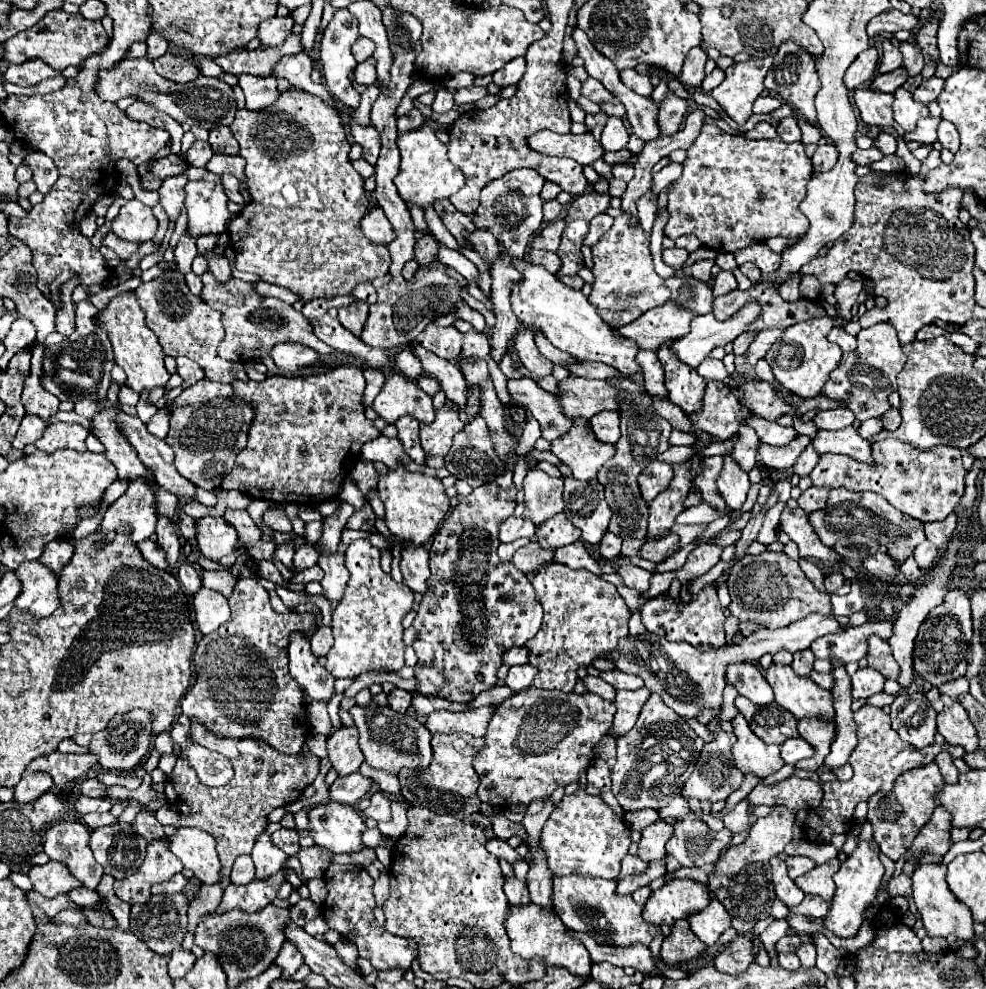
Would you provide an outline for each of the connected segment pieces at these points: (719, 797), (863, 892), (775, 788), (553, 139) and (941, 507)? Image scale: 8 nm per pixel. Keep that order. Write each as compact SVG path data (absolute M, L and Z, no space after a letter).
M721 727L715 729L715 739L711 743L705 743L697 763L695 763L695 771L691 773L691 777L687 779L685 787L681 789L681 797L685 801L709 801L709 803L717 803L717 801L725 801L733 791L737 791L745 779L745 775L735 767L733 755L731 755L731 747L735 743L735 735L733 733L725 733Z
M859 841L859 847L847 857L845 863L841 863L841 869L833 877L837 891L835 891L833 901L831 901L829 913L823 919L825 929L829 929L831 933L835 933L841 939L855 937L861 923L867 917L867 909L871 907L871 901L875 901L875 897L877 897L881 877L883 877L883 865L879 861L879 847L875 843Z
M789 777L777 783L757 783L751 793L745 797L749 807L773 807L777 803L783 803L791 809L815 809L819 807L823 799L823 789L819 783L811 779L799 779Z
M543 129L527 137L527 143L537 153L571 157L581 165L593 165L593 161L603 155L603 147L595 141L591 133L573 135L573 133L555 133L555 131Z
M885 439L871 445L873 451L873 465L857 463L853 457L837 455L837 453L823 453L819 457L817 467L811 471L811 481L817 487L847 487L851 491L875 491L883 495L893 507L903 511L909 517L919 521L943 521L953 509L959 505L963 491L965 491L965 475L967 471L961 465L961 451L957 447L933 447L933 449L915 449L899 439Z

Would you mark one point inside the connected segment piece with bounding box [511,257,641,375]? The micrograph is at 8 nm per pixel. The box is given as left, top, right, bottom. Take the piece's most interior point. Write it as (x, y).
(540, 301)

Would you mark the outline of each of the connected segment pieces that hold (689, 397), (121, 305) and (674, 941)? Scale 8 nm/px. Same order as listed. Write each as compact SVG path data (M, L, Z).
M661 345L657 349L657 355L665 371L665 389L669 391L669 401L677 403L689 415L701 411L707 385L705 379L693 367L679 363L667 345Z
M123 293L123 295L111 299L111 303L99 313L99 321L103 323L103 329L107 331L109 341L113 345L115 363L127 375L127 383L125 383L127 387L131 387L137 393L143 393L143 391L153 391L155 387L167 385L171 375L163 363L165 353L159 347L157 337L143 323L143 311L141 311L139 303L135 303L133 293Z
M679 919L679 923L673 923L671 935L665 937L661 945L661 959L667 965L677 965L677 963L689 963L697 961L705 953L707 945L691 931L687 919Z

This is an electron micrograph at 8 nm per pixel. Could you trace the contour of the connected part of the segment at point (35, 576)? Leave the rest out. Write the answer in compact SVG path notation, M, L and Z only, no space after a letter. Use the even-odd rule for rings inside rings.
M23 561L15 571L21 581L21 593L15 599L15 609L27 611L31 617L47 617L59 605L57 595L57 577L51 569L39 561Z

